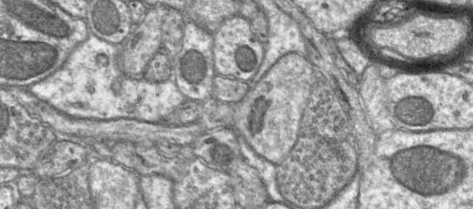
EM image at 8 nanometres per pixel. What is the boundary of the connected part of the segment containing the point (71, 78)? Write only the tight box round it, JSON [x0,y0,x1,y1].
[28,33,187,123]

